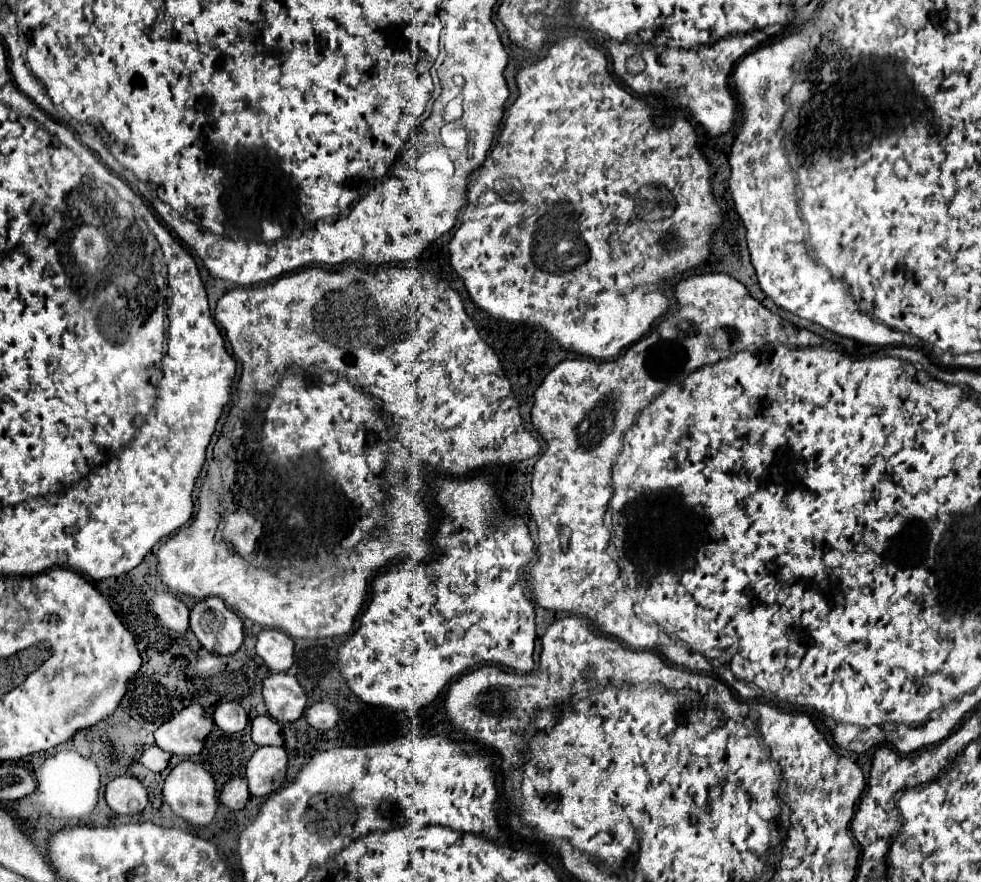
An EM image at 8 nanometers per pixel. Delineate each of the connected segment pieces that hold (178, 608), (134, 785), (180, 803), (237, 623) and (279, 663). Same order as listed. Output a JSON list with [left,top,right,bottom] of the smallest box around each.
[[153,592,189,634],[105,776,147,814],[163,760,217,826],[191,598,243,656],[257,630,293,672]]

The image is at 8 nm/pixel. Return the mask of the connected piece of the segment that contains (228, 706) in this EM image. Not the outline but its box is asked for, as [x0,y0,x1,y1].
[213,702,247,734]

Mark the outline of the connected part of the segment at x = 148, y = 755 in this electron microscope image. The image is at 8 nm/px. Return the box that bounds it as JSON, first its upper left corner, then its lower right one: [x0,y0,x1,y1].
[141,746,171,772]

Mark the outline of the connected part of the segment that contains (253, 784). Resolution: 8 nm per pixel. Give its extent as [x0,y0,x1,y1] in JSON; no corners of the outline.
[247,746,287,796]

